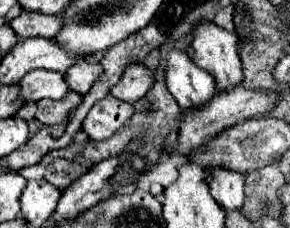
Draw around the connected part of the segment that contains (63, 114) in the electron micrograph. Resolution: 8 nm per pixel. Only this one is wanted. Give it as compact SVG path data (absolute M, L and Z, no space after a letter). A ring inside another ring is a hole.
M68 92L62 100L38 100L36 120L42 124L66 124L82 98L84 96L78 92Z

